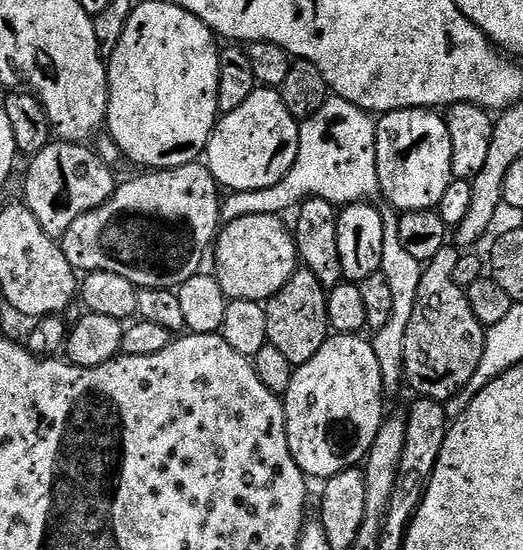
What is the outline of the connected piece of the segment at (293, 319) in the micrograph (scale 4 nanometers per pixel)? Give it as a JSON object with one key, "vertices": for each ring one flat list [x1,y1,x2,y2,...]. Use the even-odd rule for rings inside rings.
{"vertices":[[296,270,291,280,266,300,265,312,268,344,281,349,281,353,285,353,285,357,293,365,309,361,309,357,313,357,313,353,329,337,327,291,319,278,306,270]]}

